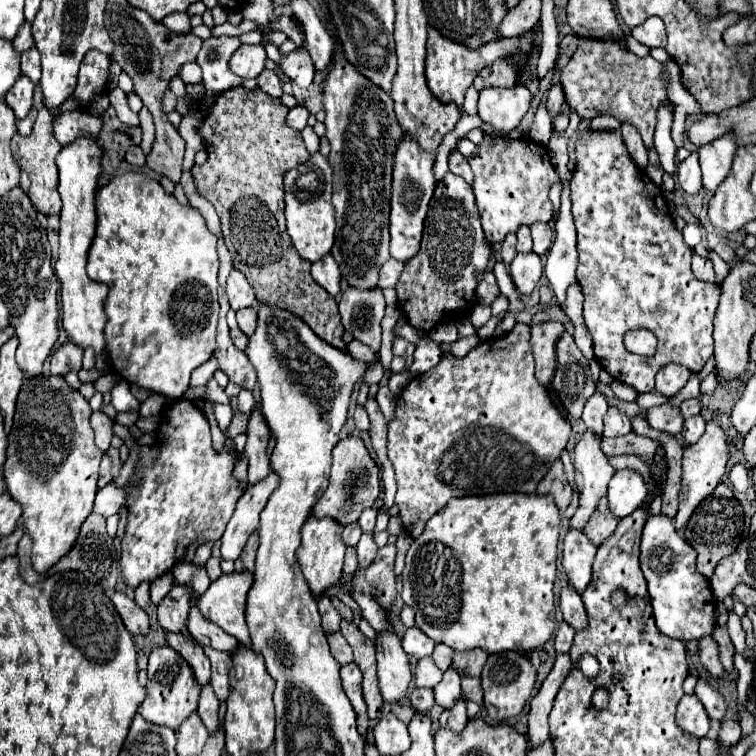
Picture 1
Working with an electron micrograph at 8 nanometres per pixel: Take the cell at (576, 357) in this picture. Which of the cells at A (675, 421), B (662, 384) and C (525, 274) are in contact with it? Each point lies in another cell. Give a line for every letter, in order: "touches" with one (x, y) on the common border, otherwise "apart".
A: apart
B: apart
C: apart

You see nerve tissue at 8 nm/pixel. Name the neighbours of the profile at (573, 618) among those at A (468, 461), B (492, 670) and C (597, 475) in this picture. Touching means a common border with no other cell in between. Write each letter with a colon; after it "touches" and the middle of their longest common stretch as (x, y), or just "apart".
A: apart
B: apart
C: apart

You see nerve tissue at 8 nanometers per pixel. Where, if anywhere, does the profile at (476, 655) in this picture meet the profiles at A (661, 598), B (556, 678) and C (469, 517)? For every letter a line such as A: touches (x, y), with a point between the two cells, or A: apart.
A: apart
B: apart
C: touches (473, 648)

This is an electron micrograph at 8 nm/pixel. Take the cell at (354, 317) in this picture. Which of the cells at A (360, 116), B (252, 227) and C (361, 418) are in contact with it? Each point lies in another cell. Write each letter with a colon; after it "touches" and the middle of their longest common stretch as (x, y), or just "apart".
A: touches (362, 289)
B: touches (340, 316)
C: apart

